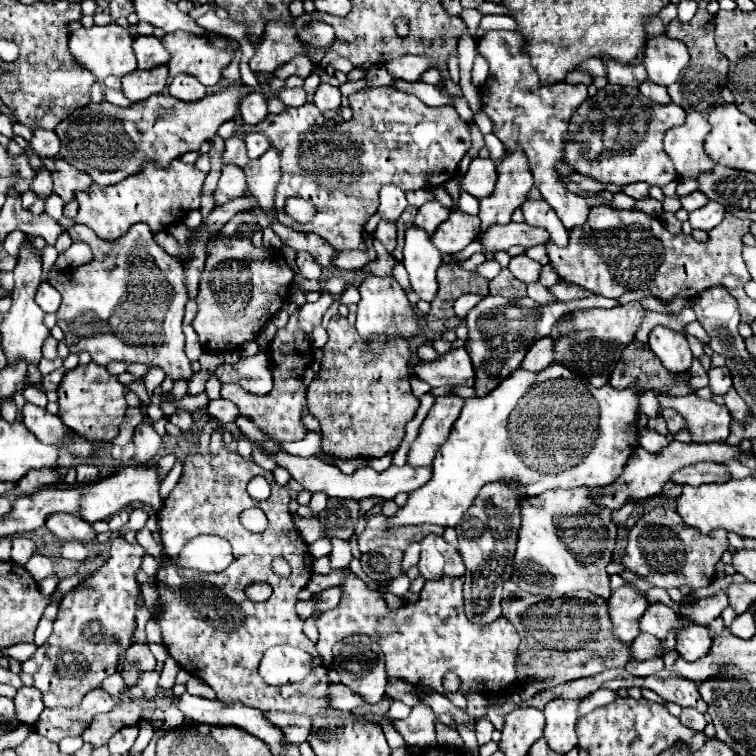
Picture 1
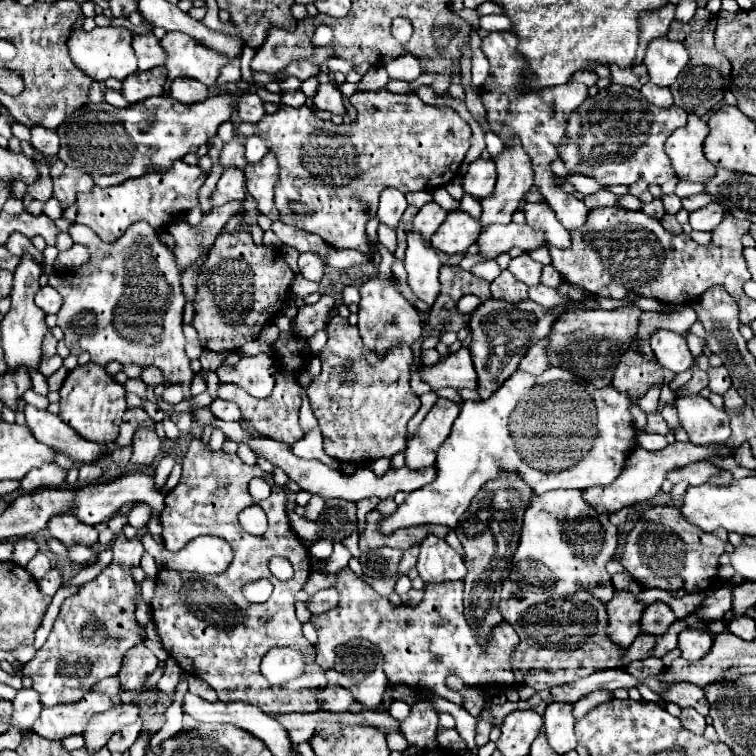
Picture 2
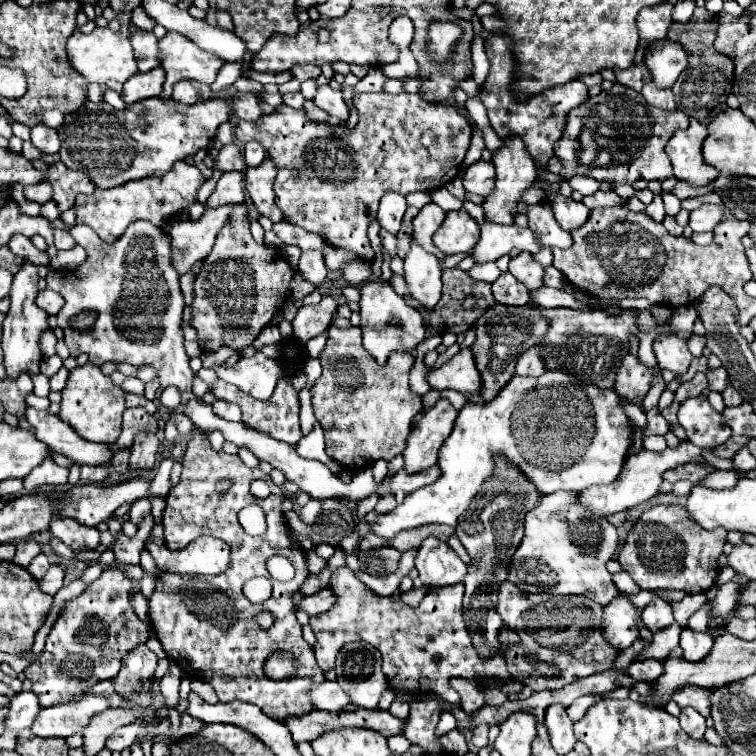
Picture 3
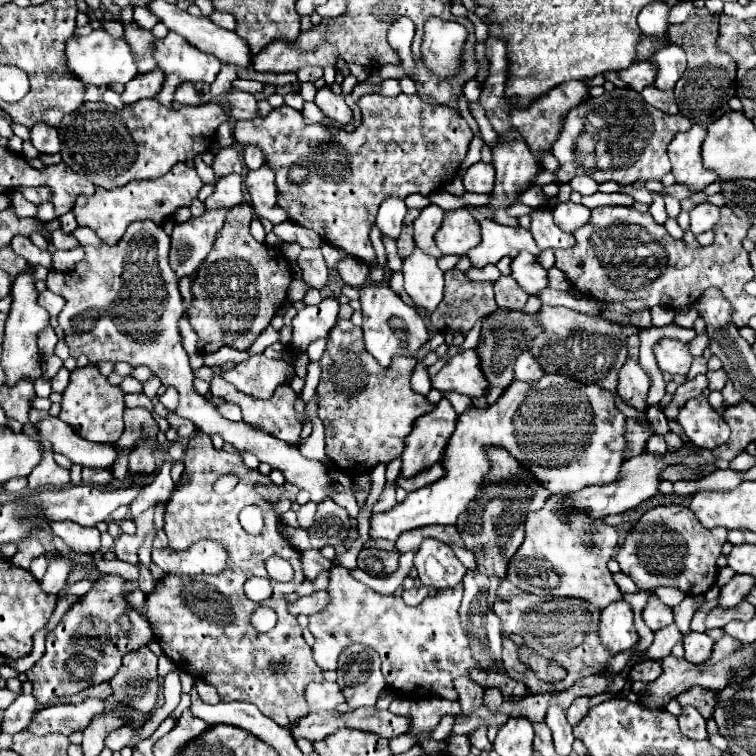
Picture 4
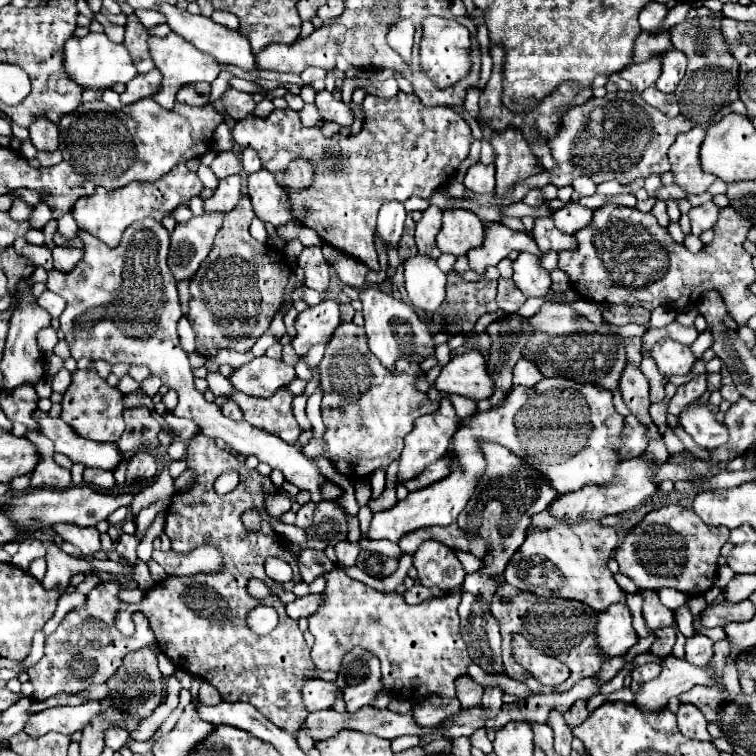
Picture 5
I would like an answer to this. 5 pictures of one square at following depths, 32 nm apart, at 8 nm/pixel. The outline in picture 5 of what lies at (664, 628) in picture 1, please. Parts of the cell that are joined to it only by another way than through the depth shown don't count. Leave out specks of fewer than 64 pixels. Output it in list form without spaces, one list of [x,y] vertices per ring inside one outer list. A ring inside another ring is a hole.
[[[638,588],[638,594],[644,598],[642,614],[644,614],[646,624],[648,624],[652,630],[666,628],[666,626],[672,624],[672,620],[674,620],[672,610],[668,610],[668,608],[660,602],[658,592],[652,592],[652,590],[646,590],[646,588]]]

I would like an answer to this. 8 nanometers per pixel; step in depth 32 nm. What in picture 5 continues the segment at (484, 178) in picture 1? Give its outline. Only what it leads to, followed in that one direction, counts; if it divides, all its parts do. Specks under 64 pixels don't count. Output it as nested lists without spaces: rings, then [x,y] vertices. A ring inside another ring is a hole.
[[[476,162],[474,166],[468,168],[466,178],[464,178],[464,186],[476,194],[484,194],[484,192],[494,192],[496,188],[496,180],[494,180],[494,166],[486,166],[482,162]]]

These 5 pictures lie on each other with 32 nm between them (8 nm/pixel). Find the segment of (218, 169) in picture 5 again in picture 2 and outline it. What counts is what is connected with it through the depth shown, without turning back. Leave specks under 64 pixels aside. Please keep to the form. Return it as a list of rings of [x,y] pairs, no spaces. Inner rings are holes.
[[[234,138],[232,142],[224,144],[222,152],[220,152],[220,166],[222,168],[244,168],[248,162],[244,160],[244,144]]]

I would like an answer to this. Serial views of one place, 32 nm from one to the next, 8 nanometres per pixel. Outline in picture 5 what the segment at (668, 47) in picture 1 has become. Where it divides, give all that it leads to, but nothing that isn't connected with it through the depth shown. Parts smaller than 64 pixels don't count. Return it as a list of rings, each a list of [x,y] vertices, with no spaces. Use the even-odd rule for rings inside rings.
[[[670,50],[660,54],[662,60],[662,74],[656,82],[660,92],[674,92],[678,82],[684,78],[686,72],[686,56],[680,50]]]

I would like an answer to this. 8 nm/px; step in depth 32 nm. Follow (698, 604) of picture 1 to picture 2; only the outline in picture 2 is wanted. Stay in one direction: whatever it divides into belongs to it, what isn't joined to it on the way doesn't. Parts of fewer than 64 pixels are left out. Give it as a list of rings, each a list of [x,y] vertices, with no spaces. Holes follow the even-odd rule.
[[[734,584],[720,586],[718,592],[710,598],[706,598],[706,602],[698,608],[698,614],[702,614],[706,618],[706,622],[724,618],[724,614],[732,610],[732,588],[734,588]]]

